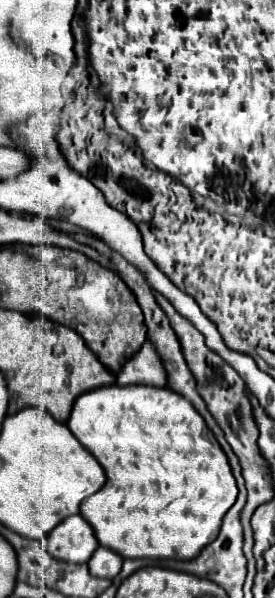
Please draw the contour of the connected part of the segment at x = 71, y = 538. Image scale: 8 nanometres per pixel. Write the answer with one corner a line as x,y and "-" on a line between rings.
80,514
66,518
48,534
48,552
64,562
88,562
98,546
92,526

